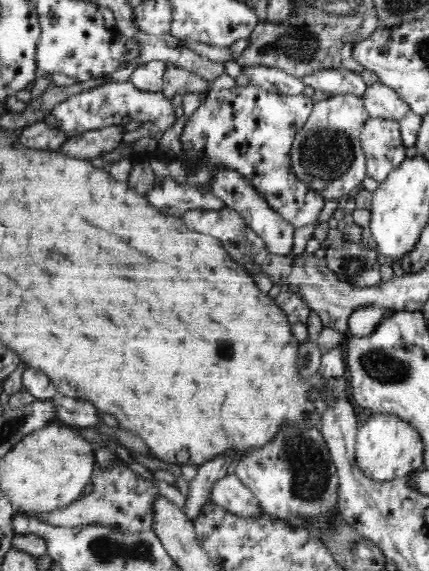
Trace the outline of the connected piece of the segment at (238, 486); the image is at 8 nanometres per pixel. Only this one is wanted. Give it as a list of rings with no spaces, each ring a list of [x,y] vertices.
[[[230,472],[214,483],[210,500],[216,500],[216,504],[225,507],[230,513],[239,514],[246,519],[262,517],[264,514],[252,490],[242,483],[236,473]]]

